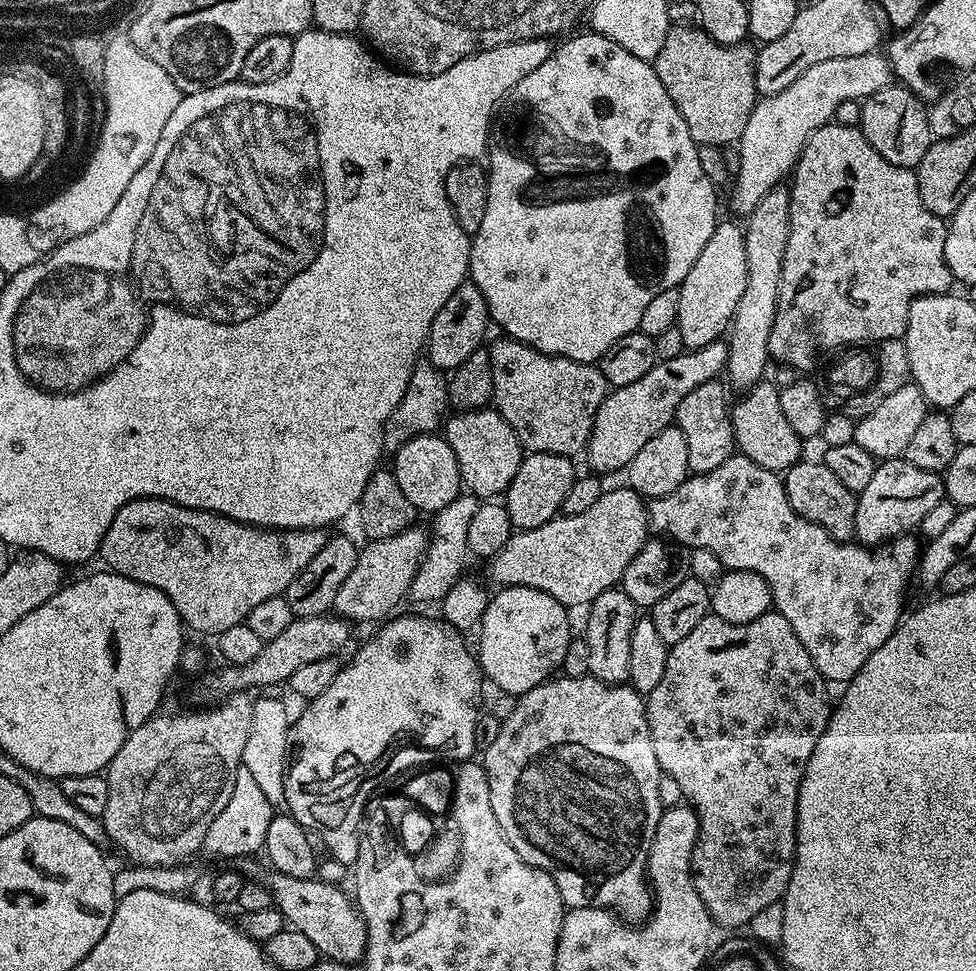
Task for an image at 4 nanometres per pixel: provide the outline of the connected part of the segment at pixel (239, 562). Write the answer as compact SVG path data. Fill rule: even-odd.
M147 496L126 502L126 506L114 514L114 522L110 522L110 530L106 530L102 538L98 556L119 576L162 590L162 594L174 602L174 610L178 610L180 619L191 631L193 628L208 638L214 638L229 626L245 623L250 610L266 602L266 598L283 596L306 562L322 550L328 537L329 533L322 528L256 528L253 524L243 524L216 512L187 508L173 500L156 500Z

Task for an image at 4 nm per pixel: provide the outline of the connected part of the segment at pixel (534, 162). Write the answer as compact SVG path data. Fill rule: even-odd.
M585 30L581 36L571 36L567 37L569 40L565 44L557 43L546 62L542 62L538 70L530 70L526 78L522 78L508 91L503 101L504 117L500 120L500 129L497 132L495 129L486 153L486 214L483 215L482 226L471 237L468 275L471 283L482 290L482 298L486 298L491 323L495 327L497 324L504 331L501 333L505 337L528 344L551 356L570 358L583 364L596 364L602 354L606 354L606 350L618 342L618 338L626 338L626 334L639 329L642 313L654 299L654 294L679 288L686 274L690 274L690 266L694 266L698 254L702 254L706 242L710 242L710 234L714 234L718 223L717 187L703 173L698 162L697 144L694 138L690 138L690 130L686 130L686 118L682 118L674 102L670 102L670 94L666 94L666 86L662 86L655 67L649 61L634 58L630 50L597 32Z

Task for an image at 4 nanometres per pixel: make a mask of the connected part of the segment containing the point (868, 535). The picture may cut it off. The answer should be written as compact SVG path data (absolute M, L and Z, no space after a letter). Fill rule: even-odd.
M903 458L879 461L874 478L856 498L855 539L865 546L875 546L909 535L919 529L922 518L942 499L945 495L941 473L922 470Z

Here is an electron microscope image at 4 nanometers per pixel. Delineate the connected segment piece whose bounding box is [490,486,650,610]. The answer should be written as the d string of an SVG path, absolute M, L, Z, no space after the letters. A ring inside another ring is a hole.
M627 486L607 489L582 514L561 514L537 528L513 531L506 546L491 557L492 576L504 586L542 590L565 608L575 610L579 604L591 604L607 588L617 587L626 566L649 538L645 497Z

